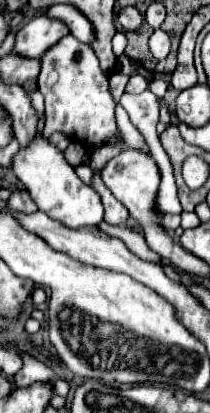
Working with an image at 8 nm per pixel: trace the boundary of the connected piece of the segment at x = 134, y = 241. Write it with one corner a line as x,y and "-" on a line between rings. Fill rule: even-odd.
102,221
98,228
111,237
121,239
127,245
127,248
139,258
163,265
163,259
149,248
145,238
140,236
138,232
128,228
125,224
112,226

